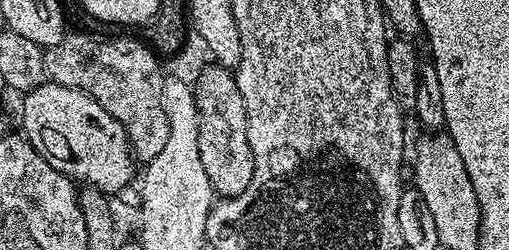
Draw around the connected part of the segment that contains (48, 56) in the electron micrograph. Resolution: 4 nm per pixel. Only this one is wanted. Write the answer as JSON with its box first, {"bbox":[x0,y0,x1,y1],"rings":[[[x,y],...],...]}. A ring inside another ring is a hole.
{"bbox":[44,34,170,166],"rings":[[[65,34],[59,42],[44,49],[44,70],[51,83],[88,93],[102,110],[110,113],[128,135],[133,157],[146,166],[166,146],[170,124],[162,98],[165,73],[160,72],[161,61],[140,40],[127,40],[124,36],[117,40],[95,40],[92,36]]]}

